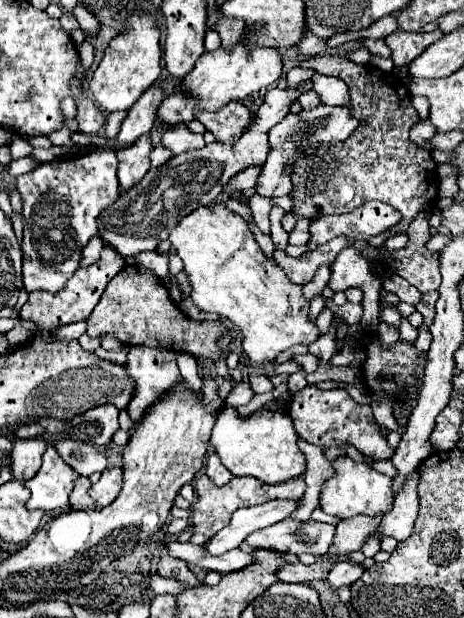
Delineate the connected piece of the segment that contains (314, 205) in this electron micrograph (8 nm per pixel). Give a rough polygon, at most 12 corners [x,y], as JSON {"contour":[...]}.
{"contour":[[324,54],[362,126],[310,148],[292,172],[294,214],[394,206],[405,233],[438,200],[418,112],[396,76]]}

